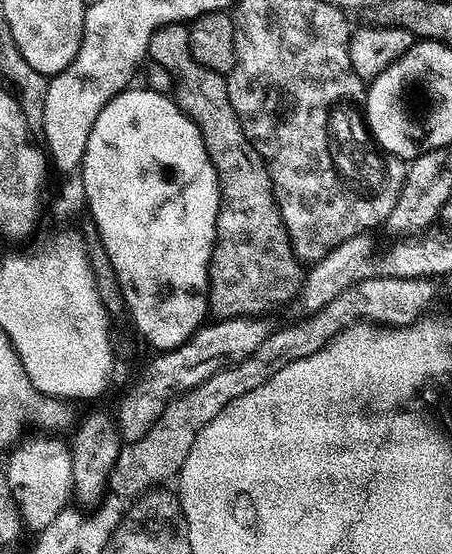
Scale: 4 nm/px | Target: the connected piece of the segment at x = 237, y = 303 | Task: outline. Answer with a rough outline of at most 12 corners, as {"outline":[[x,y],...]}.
{"outline":[[185,23],[148,58],[201,131],[221,190],[209,262],[217,319],[269,313],[301,290],[265,159],[226,76]]}

